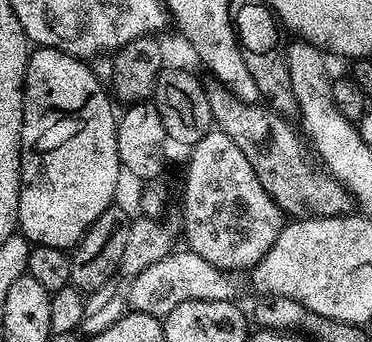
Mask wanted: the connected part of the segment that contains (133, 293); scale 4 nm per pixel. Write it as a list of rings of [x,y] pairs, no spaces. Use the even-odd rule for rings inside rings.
[[[188,249],[174,250],[165,259],[150,264],[130,282],[127,299],[132,310],[167,317],[178,304],[187,301],[225,302],[238,300],[244,274],[238,270],[219,269]]]

